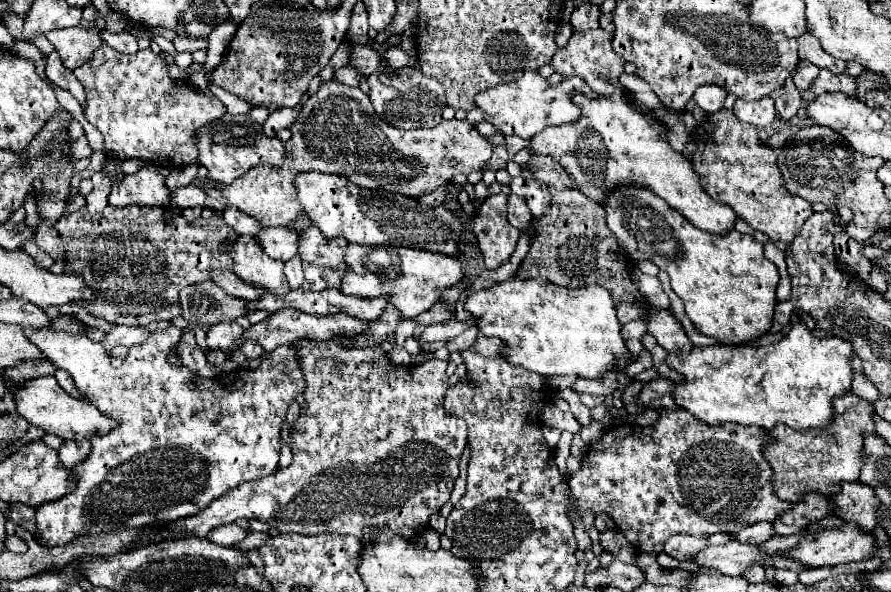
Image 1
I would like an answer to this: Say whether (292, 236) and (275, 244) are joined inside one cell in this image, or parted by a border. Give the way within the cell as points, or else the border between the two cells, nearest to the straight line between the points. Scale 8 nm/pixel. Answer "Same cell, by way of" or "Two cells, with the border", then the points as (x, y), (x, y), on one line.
Same cell, by way of (284, 244)

